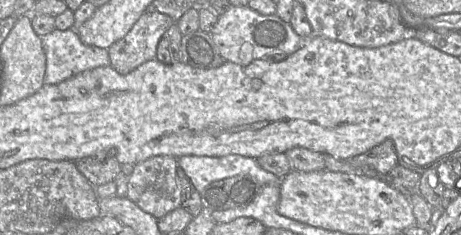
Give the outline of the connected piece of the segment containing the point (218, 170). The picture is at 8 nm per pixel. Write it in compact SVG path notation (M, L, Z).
M186 155L177 158L192 184L201 193L210 183L236 175L250 175L260 185L279 184L281 179L263 169L257 159L241 155L223 157Z

